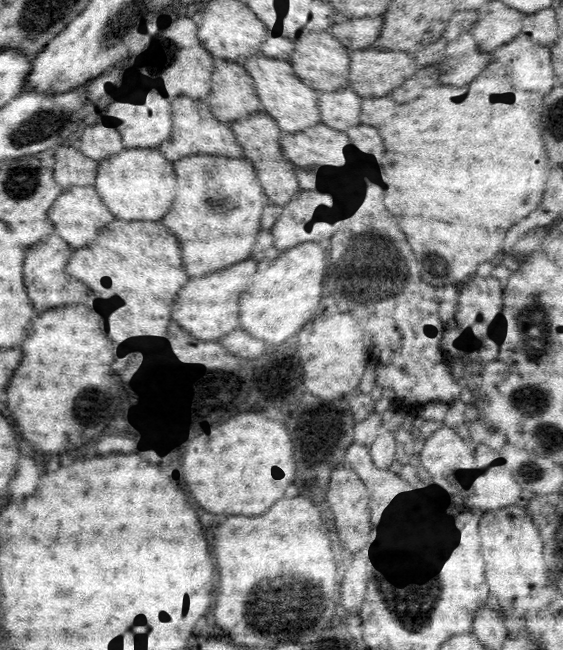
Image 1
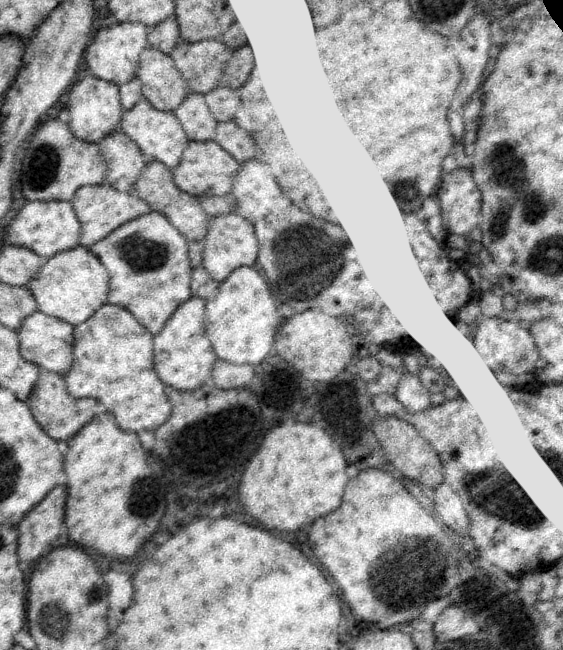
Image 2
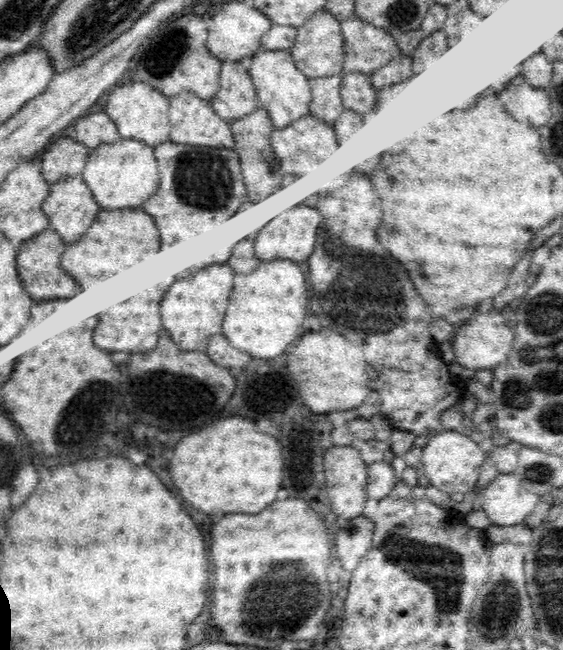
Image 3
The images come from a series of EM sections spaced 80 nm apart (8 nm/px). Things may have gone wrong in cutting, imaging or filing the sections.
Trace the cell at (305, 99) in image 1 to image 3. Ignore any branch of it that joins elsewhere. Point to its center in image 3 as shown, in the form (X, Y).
(284, 91)

